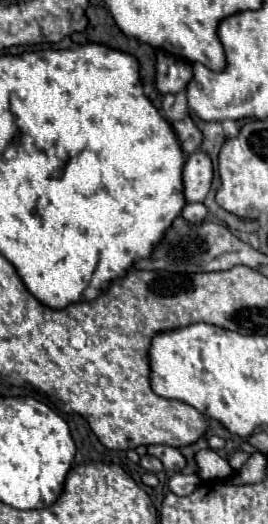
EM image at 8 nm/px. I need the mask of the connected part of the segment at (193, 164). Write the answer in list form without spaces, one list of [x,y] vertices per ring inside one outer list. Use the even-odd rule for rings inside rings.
[[[199,149],[193,155],[189,155],[183,167],[185,201],[187,203],[203,201],[205,195],[209,193],[211,179],[213,179],[213,167],[211,167],[211,159],[207,157],[207,153]]]

